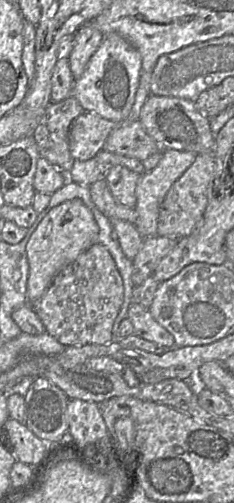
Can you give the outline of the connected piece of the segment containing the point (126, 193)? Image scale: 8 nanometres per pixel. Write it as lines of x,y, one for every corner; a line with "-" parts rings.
121,165
112,167
104,176
112,196
128,208
135,208
140,177
140,174

